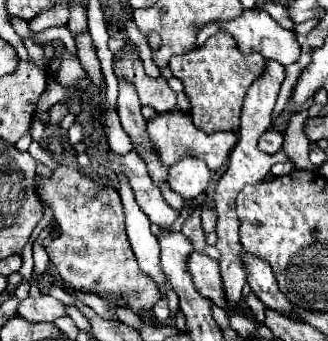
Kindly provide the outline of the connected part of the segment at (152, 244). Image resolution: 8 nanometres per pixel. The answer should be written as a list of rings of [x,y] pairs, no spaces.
[[[120,175],[120,197],[126,213],[126,233],[128,241],[132,245],[132,251],[136,255],[136,261],[142,271],[146,271],[164,293],[164,275],[160,267],[160,247],[158,239],[150,231],[150,219],[142,215],[142,209],[134,201],[134,193],[130,191],[130,183],[126,183],[126,177]]]

